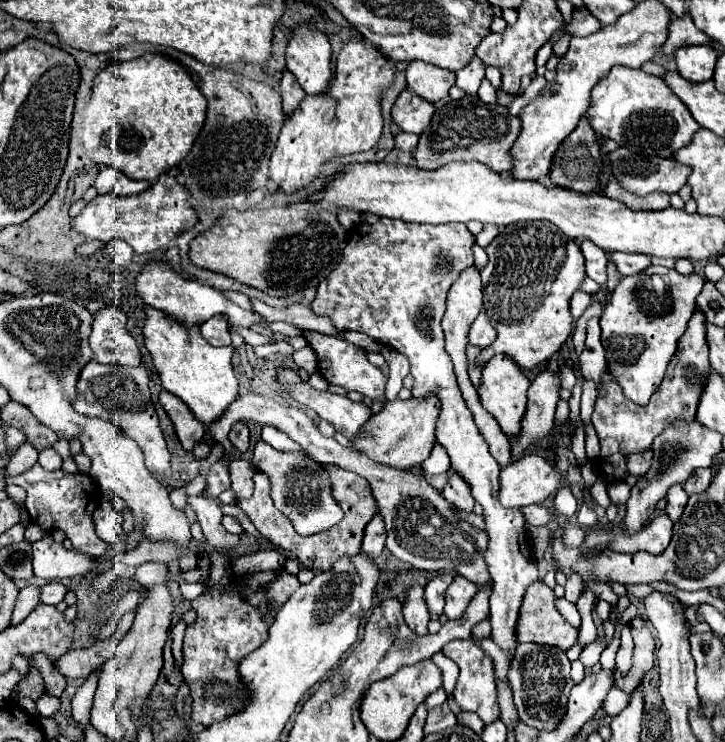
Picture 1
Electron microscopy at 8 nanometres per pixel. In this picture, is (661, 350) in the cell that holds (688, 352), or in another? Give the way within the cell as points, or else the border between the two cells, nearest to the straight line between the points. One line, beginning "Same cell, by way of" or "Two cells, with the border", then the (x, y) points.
Two cells, with the border (647, 403), (654, 395), (654, 392), (660, 387), (668, 364), (674, 357), (681, 337), (686, 333), (690, 318), (697, 307)

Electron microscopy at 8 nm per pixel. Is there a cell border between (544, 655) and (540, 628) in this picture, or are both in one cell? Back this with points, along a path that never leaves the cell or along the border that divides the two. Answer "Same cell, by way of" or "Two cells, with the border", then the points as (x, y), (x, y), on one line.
Two cells, with the border (519, 643), (536, 643), (548, 645), (551, 647), (558, 647), (566, 653)

